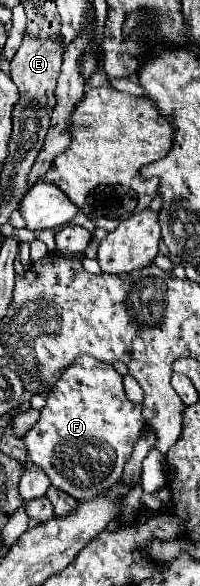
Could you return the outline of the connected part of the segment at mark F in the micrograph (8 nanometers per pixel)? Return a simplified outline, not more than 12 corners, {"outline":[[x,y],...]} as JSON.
{"outline":[[77,358],[23,436],[53,486],[121,480],[145,420],[121,374]]}

